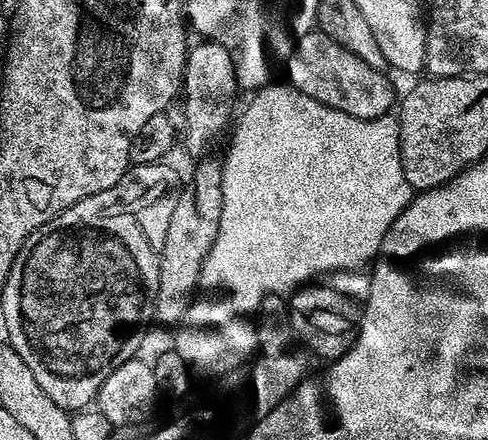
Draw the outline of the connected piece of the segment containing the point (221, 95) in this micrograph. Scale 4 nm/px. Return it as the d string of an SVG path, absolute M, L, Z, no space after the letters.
M202 39L197 43L199 45L191 44L187 48L180 90L182 117L186 120L186 149L194 159L201 158L209 150L206 148L221 135L222 128L231 124L232 114L235 112L234 96L240 93L230 52L215 41Z

